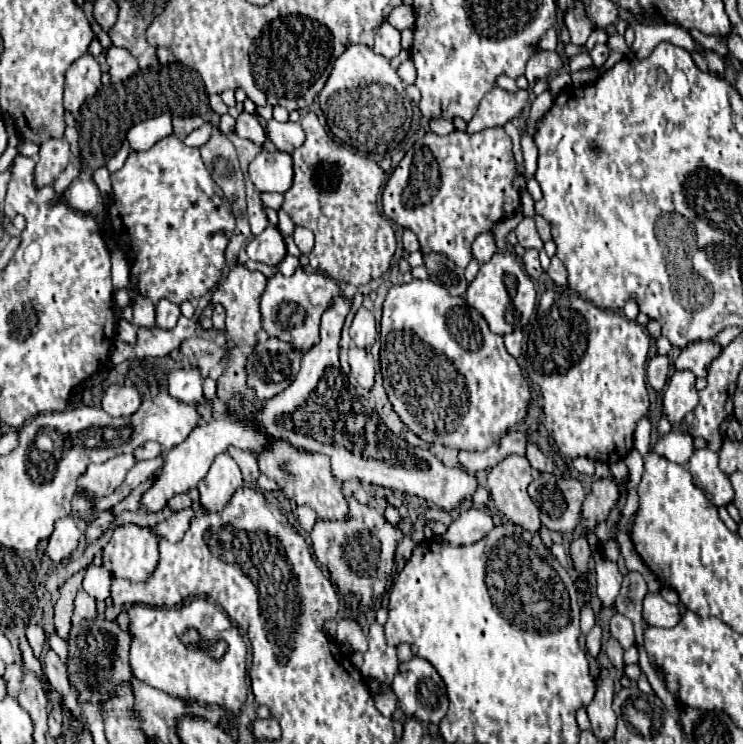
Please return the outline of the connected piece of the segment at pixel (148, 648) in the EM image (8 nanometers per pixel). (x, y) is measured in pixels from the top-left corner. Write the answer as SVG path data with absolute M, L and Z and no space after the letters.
M194 598L182 606L132 606L130 614L130 632L134 636L130 646L130 668L134 678L146 682L152 688L168 692L178 698L192 698L200 704L220 704L238 716L248 693L247 647L234 626L234 622L212 602L204 598Z

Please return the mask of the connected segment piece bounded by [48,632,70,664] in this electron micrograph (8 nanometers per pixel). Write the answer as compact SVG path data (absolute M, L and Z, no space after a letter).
M56 632L50 636L48 644L50 644L50 648L58 654L58 658L60 658L64 664L66 664L66 660L70 660L70 656L68 656L68 644L66 644L64 640L60 640L60 638L56 636Z

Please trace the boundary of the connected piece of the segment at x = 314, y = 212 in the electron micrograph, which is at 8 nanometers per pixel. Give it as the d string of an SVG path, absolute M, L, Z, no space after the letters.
M306 112L300 118L300 126L304 128L306 142L292 152L294 184L284 194L282 210L296 226L314 232L316 244L310 254L310 266L316 272L336 282L364 286L388 272L396 250L394 230L376 208L386 174L374 160L338 146L314 112Z

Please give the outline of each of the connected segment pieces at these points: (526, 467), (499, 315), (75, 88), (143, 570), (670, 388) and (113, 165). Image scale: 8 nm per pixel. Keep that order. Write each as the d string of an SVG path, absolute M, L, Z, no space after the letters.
M506 456L502 462L498 462L494 468L490 468L488 478L486 478L486 488L490 490L490 498L494 502L494 506L514 524L522 526L528 532L538 532L542 522L540 522L540 510L538 506L530 500L526 488L532 482L532 466L526 460L526 456Z
M498 252L492 256L490 262L482 264L476 280L468 286L466 300L484 316L494 334L504 336L528 324L536 308L536 288L532 284L532 278L526 274L514 254Z
M84 54L70 66L70 74L66 72L66 88L64 88L64 108L68 112L76 112L88 96L94 96L100 88L100 64L92 54Z
M126 524L116 528L108 546L102 552L104 568L114 578L132 582L146 580L158 564L158 536L148 528Z
M676 370L670 376L670 384L664 390L662 404L666 418L676 426L682 422L682 418L696 408L698 396L696 396L696 378L690 370Z
M124 140L124 144L122 144L122 148L108 160L108 164L106 164L106 168L110 170L110 172L116 172L118 168L122 168L124 166L124 162L126 162L126 158L128 158L128 154L130 154L132 150L130 150L130 144L128 144L128 140Z

